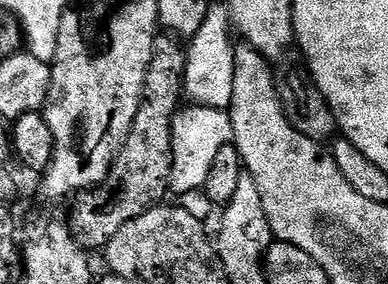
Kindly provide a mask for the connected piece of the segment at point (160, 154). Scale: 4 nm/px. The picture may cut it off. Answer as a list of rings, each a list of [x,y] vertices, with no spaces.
[[[157,36],[146,71],[144,93],[140,97],[140,106],[136,118],[132,120],[128,137],[104,181],[87,190],[72,209],[70,228],[81,249],[103,250],[121,227],[165,200],[164,193],[169,192],[168,175],[172,165],[172,120],[178,108],[176,96],[179,98],[182,93],[185,56],[185,46],[175,36]]]

